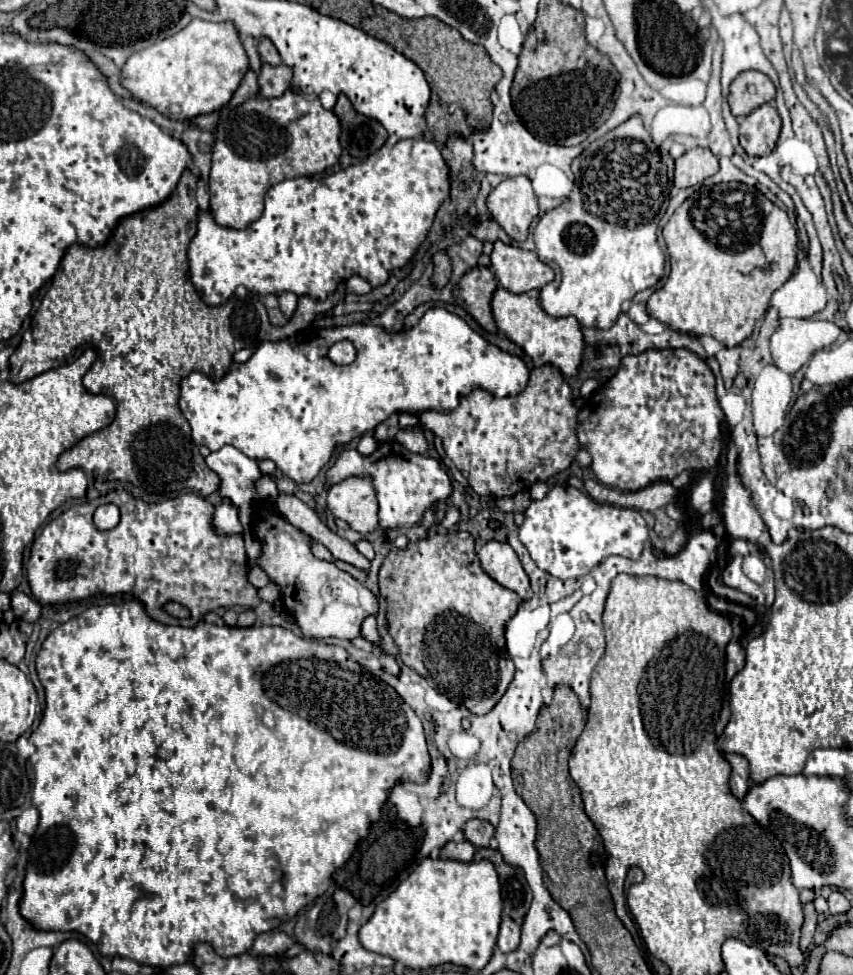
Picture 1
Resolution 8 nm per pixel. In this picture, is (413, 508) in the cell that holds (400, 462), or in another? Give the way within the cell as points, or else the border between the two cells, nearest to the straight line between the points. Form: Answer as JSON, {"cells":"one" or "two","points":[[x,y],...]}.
{"cells":"one","points":[[401,498]]}

